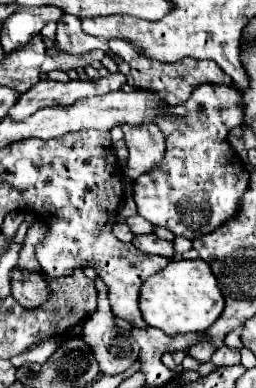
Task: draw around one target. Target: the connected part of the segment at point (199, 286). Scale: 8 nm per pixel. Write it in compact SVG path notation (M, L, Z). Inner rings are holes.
M170 260L166 268L144 280L140 288L140 312L148 326L160 328L168 336L202 332L222 314L224 298L210 266L202 260Z

